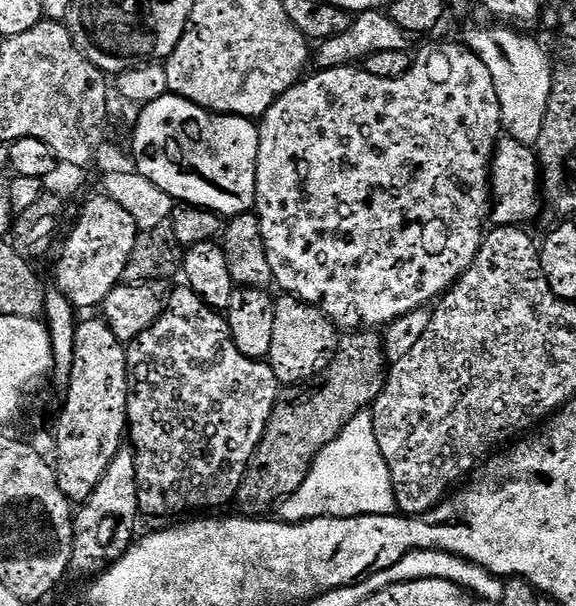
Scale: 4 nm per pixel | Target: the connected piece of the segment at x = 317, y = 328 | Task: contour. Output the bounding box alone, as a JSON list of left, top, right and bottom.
[268,296,339,386]

